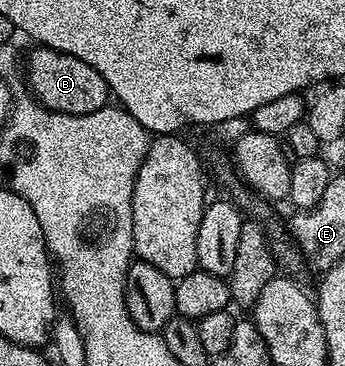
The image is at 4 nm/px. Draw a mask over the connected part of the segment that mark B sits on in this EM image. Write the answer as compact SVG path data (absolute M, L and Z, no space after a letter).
M36 46L33 49L28 60L26 56L26 83L29 92L45 108L62 114L90 114L109 103L108 84L94 66L86 66L82 58L62 54L53 48Z

